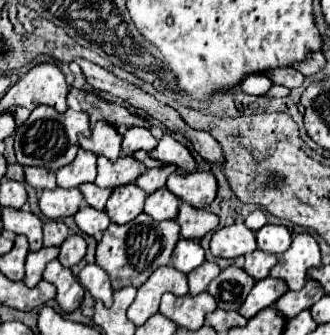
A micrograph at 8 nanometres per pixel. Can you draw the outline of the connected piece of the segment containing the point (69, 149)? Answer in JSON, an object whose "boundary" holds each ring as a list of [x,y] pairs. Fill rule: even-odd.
{"boundary":[[[38,105],[26,123],[22,123],[16,129],[16,159],[20,165],[32,165],[32,167],[46,167],[52,171],[58,171],[60,167],[68,165],[78,151],[78,133],[90,135],[90,117],[84,111],[72,111],[58,113],[54,107]]]}

